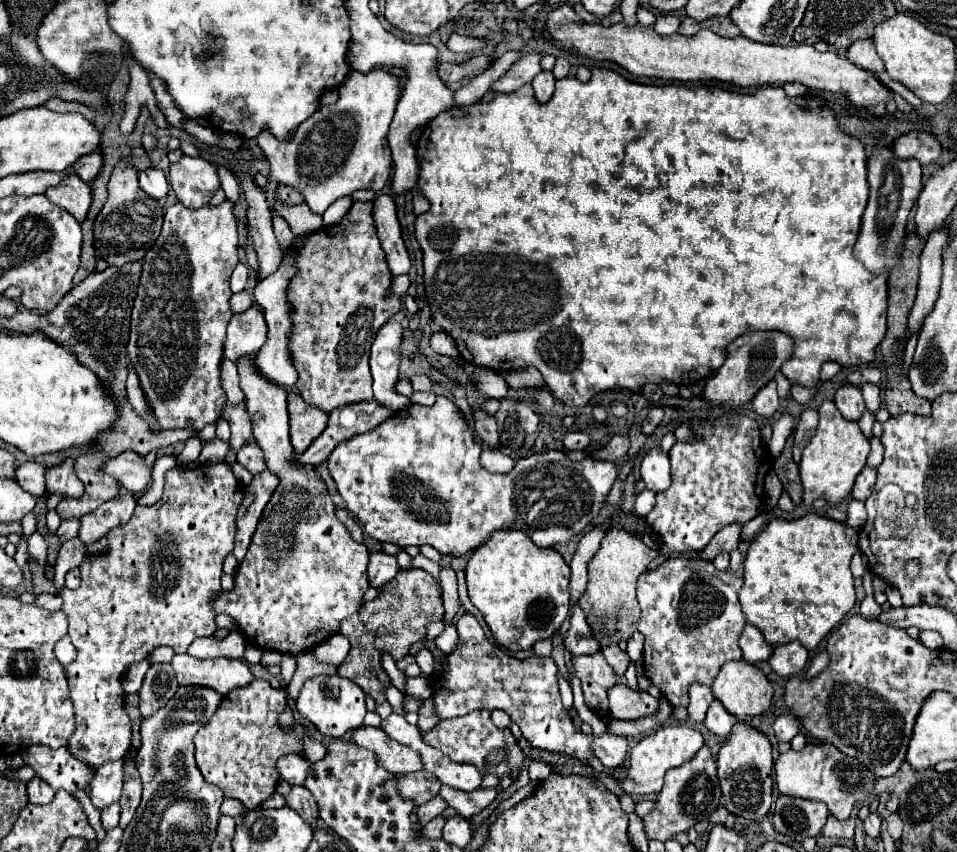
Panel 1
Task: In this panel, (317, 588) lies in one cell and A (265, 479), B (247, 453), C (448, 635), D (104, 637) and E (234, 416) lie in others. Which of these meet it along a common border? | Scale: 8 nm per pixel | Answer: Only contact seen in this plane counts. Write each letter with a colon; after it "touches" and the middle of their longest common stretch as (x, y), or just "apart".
A: touches (262, 512)
B: touches (261, 452)
C: apart
D: touches (213, 601)
E: touches (249, 418)

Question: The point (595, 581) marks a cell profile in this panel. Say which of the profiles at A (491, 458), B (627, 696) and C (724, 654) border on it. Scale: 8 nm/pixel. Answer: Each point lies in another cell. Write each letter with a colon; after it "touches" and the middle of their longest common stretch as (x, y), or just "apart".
A: apart
B: apart
C: touches (637, 599)

